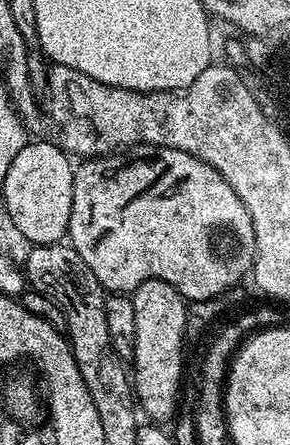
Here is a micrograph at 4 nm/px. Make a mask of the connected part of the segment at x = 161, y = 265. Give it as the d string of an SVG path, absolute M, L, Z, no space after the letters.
M159 147L153 151L154 156L148 160L138 160L130 164L126 164L126 154L115 152L112 154L103 154L97 158L87 158L74 171L74 187L72 188L72 216L70 217L70 229L68 231L69 245L74 247L74 251L80 256L80 260L84 260L84 264L88 264L88 268L92 272L92 276L96 276L96 280L102 285L103 291L109 292L111 295L133 295L137 286L144 284L144 280L152 280L159 278L168 284L172 284L172 288L176 288L176 292L190 302L203 302L209 298L220 298L227 293L229 286L234 286L238 282L238 278L242 278L251 273L254 264L254 232L252 230L252 216L248 216L248 208L244 208L244 204L240 200L240 196L236 196L236 192L232 190L232 184L228 184L228 180L224 180L224 176L212 168L212 164L206 164L204 160L196 158L192 154L176 149L168 149Z

